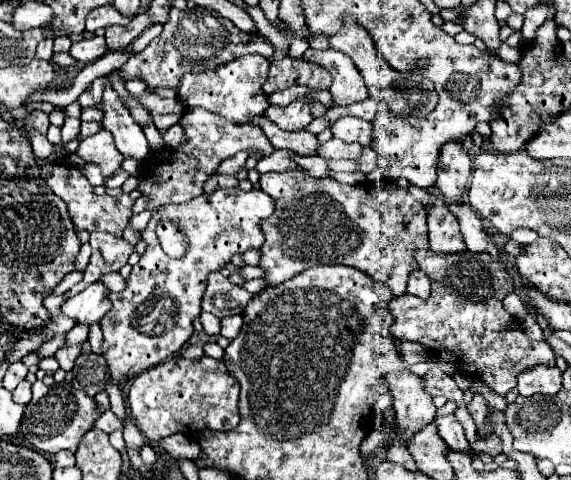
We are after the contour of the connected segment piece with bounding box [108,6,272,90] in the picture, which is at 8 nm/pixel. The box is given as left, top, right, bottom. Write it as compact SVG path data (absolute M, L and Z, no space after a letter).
M200 6L184 8L184 10L170 8L168 22L164 24L162 34L158 38L154 38L142 52L132 54L120 70L110 72L108 76L120 74L120 78L124 82L138 78L138 80L146 82L148 90L156 90L156 88L178 90L180 80L186 72L216 70L218 66L224 66L244 54L262 54L262 56L270 58L272 46L268 42L264 42L264 38L260 38L258 34L248 34L248 32L238 30L228 18L216 14L208 8L200 8Z

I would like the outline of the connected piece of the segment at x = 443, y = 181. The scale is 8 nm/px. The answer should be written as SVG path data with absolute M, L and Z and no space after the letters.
M446 142L438 156L436 166L436 186L450 198L464 202L464 194L468 188L468 178L472 174L472 158L468 150L462 146L462 142Z

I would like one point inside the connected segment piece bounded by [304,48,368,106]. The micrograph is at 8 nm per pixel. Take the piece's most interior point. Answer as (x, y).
(348, 87)

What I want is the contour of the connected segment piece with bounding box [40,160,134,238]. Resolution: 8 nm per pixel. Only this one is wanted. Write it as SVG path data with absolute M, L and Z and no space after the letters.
M42 160L40 170L42 170L42 178L52 188L52 192L66 202L76 230L88 230L90 234L92 232L110 232L118 238L122 236L122 230L128 226L128 220L132 216L132 206L134 206L134 198L130 194L96 196L94 186L86 180L86 176L80 172L80 168L66 164L66 162L44 162Z

